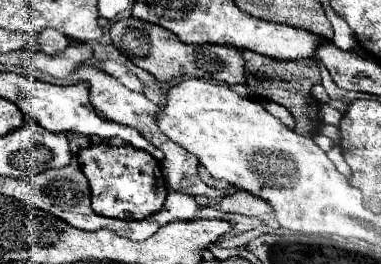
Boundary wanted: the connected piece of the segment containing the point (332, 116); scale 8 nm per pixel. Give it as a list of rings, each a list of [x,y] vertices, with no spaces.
[[[327,103],[321,107],[321,117],[329,125],[339,125],[339,121],[341,121],[341,113],[337,109],[333,109],[331,105],[327,105]]]

